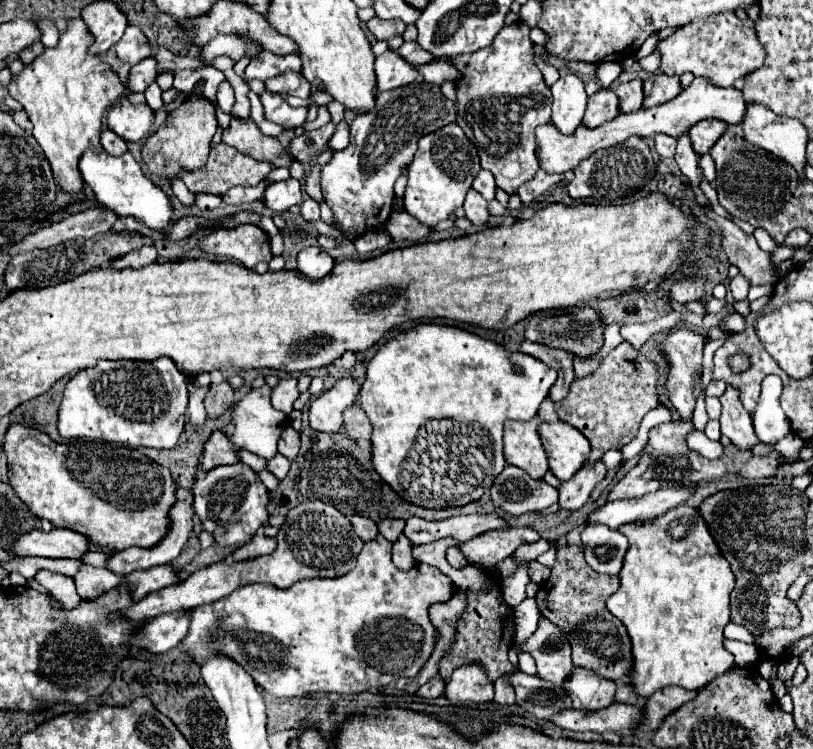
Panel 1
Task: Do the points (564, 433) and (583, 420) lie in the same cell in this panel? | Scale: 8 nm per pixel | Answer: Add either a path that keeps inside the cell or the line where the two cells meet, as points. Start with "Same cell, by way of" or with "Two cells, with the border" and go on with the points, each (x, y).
Two cells, with the border (560, 421), (571, 424), (574, 428), (580, 430), (590, 441), (591, 452), (587, 463)

